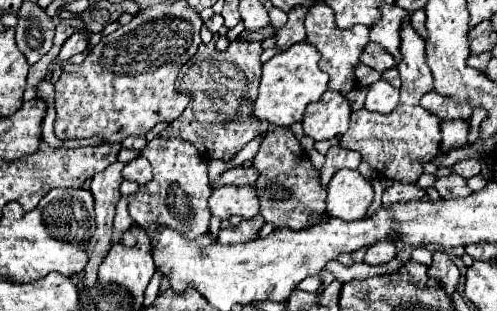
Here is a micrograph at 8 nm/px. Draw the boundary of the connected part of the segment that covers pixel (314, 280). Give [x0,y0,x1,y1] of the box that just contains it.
[296,275,323,293]

